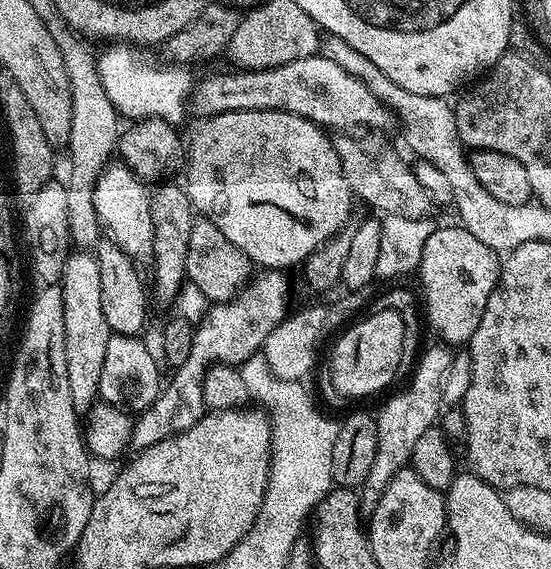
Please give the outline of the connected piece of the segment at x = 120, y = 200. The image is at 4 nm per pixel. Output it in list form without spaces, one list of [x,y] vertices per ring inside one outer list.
[[[122,162],[109,163],[96,181],[93,204],[101,229],[109,241],[122,248],[134,260],[153,257],[154,224],[151,222],[151,197],[149,187],[143,179],[137,177]]]

